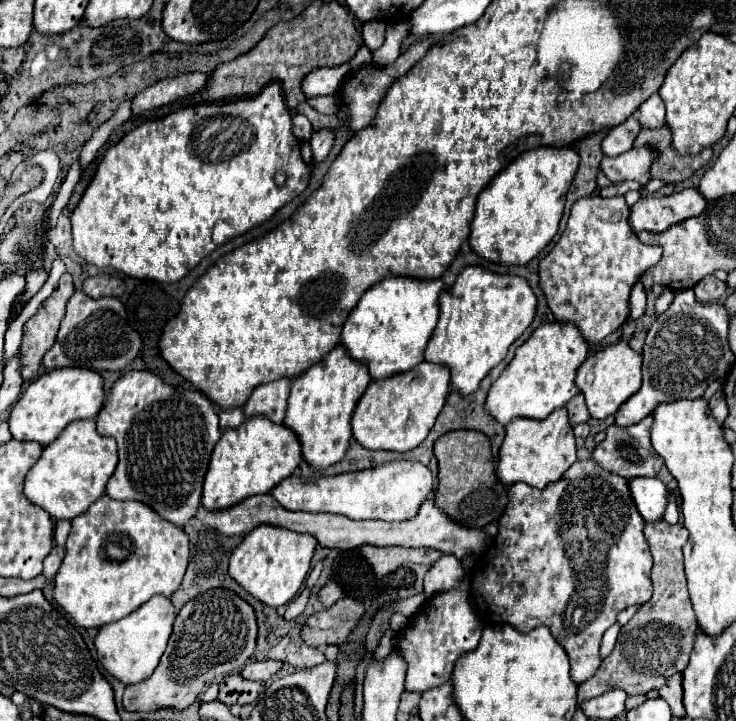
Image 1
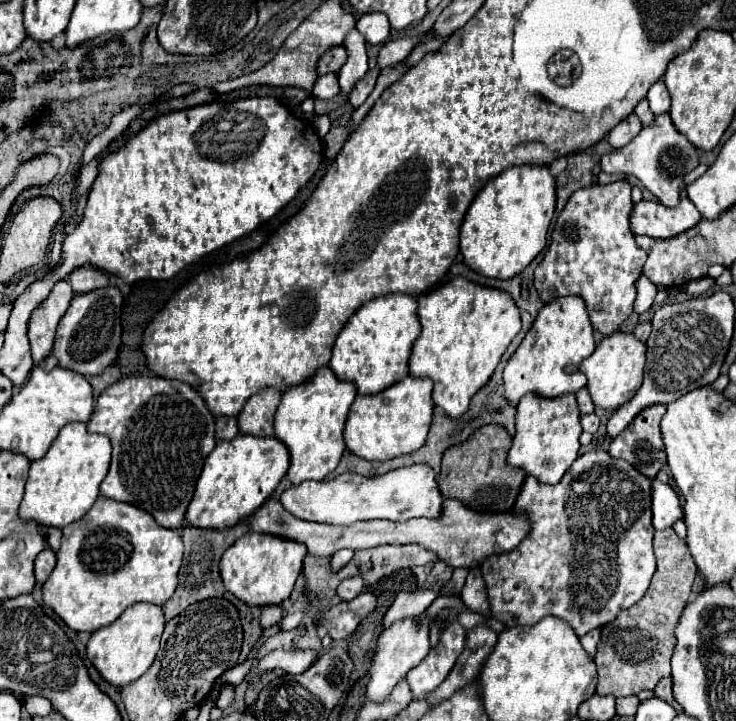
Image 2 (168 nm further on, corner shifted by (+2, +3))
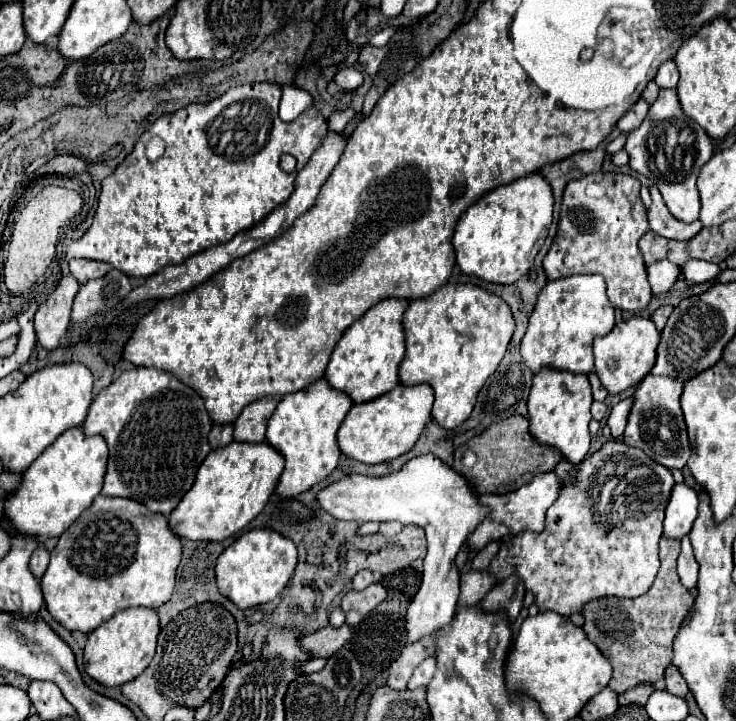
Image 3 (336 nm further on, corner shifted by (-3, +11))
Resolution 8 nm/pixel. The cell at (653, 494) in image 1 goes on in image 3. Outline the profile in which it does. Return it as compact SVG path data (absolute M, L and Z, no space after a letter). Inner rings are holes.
M685 483L673 485L671 497L665 509L663 535L675 537L675 539L685 537L691 531L693 521L697 517L697 505L699 505L699 497L691 487L687 487Z

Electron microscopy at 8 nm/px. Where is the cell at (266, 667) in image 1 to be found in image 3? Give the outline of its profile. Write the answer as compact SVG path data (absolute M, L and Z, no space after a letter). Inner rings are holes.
M327 625L325 629L319 629L311 635L305 635L301 641L299 641L299 647L311 657L311 659L317 659L317 657L331 657L331 653L335 653L337 649L341 649L347 639L351 637L351 629L347 625L341 625L339 629L333 629L331 625Z

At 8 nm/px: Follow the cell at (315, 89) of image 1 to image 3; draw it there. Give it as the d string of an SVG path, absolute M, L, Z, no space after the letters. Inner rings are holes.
M341 69L335 75L333 81L337 83L337 87L341 91L351 91L351 89L357 89L363 83L363 77L361 77L361 73L357 69Z

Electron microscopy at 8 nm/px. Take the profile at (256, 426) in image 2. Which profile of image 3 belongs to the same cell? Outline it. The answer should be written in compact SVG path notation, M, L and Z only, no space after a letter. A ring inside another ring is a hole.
M263 397L259 401L253 401L247 405L241 415L235 419L235 441L249 441L249 443L261 443L265 441L267 421L273 415L275 407L279 403L279 397Z

